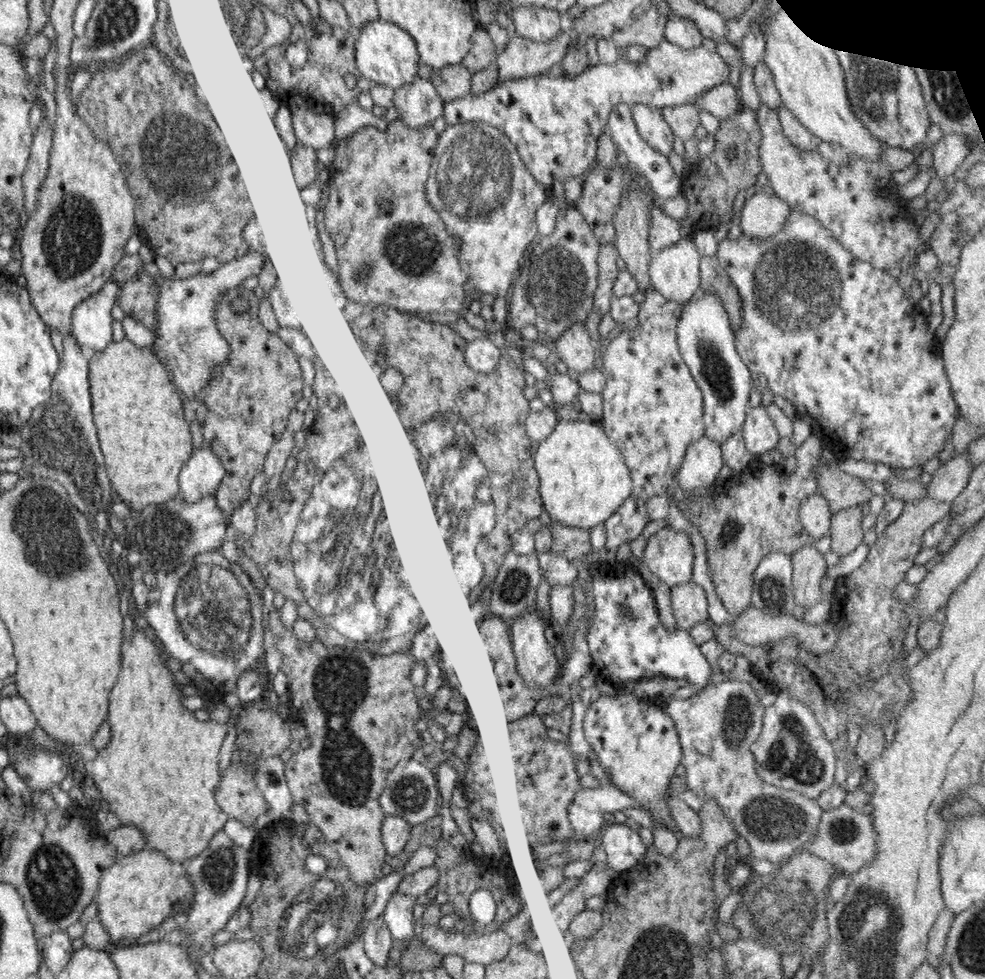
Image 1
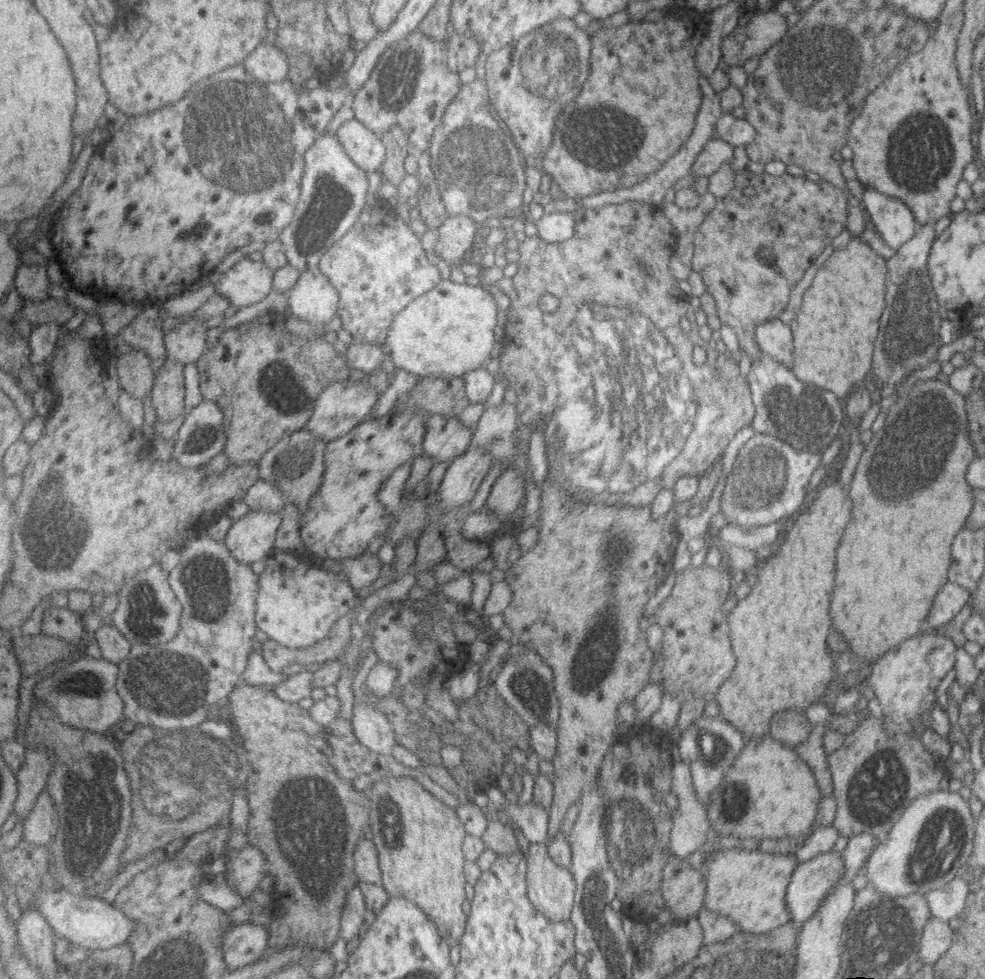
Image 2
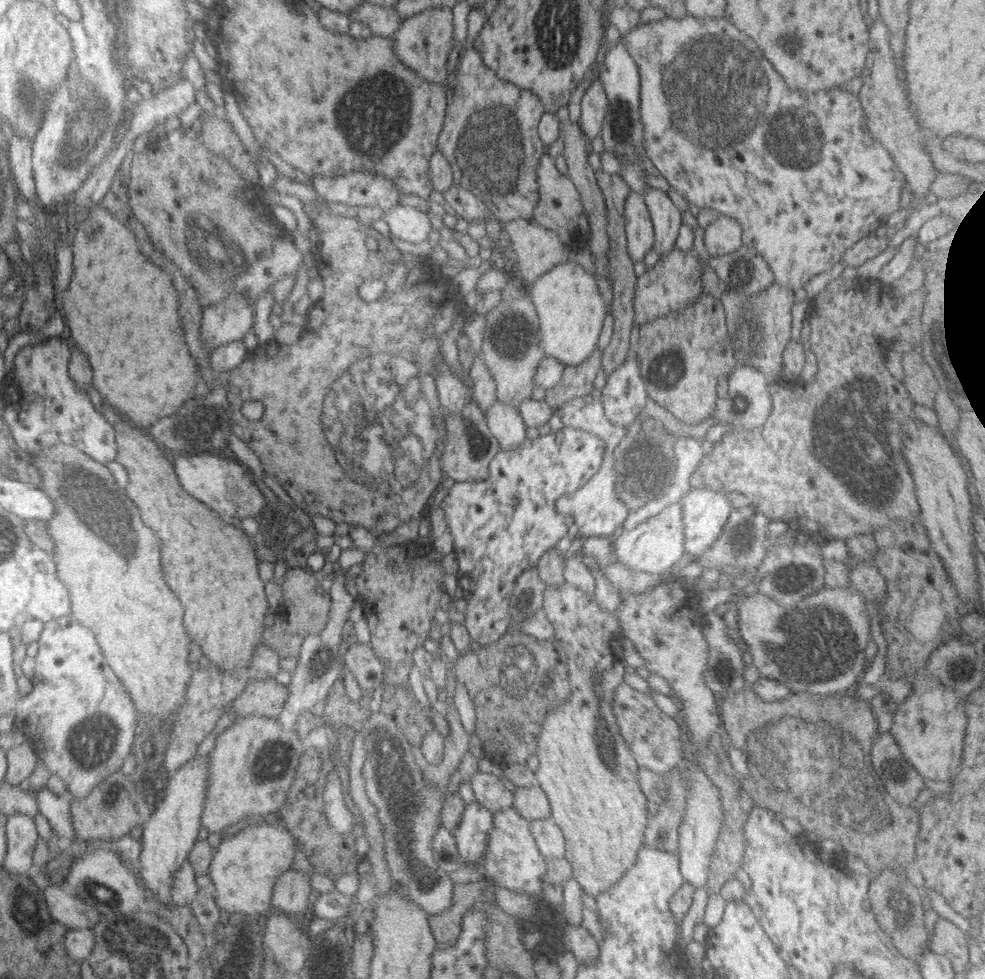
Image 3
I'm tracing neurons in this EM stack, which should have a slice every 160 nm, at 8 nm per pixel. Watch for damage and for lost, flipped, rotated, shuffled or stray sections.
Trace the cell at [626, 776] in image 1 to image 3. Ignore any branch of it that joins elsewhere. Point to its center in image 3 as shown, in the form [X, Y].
[654, 545]

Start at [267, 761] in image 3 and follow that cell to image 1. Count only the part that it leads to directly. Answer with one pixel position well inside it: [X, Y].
[142, 889]

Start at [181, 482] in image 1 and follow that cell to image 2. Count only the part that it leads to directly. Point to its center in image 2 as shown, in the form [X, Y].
[774, 339]

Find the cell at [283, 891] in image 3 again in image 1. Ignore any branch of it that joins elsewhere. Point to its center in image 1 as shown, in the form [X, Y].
[239, 959]

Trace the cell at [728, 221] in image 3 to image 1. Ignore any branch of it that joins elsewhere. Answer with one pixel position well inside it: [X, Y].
[761, 433]

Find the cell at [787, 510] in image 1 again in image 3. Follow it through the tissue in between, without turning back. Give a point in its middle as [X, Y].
[685, 360]

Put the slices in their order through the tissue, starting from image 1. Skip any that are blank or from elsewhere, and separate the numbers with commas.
1, 2, 3

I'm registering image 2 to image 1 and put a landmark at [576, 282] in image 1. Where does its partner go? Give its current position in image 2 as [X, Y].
[454, 162]

